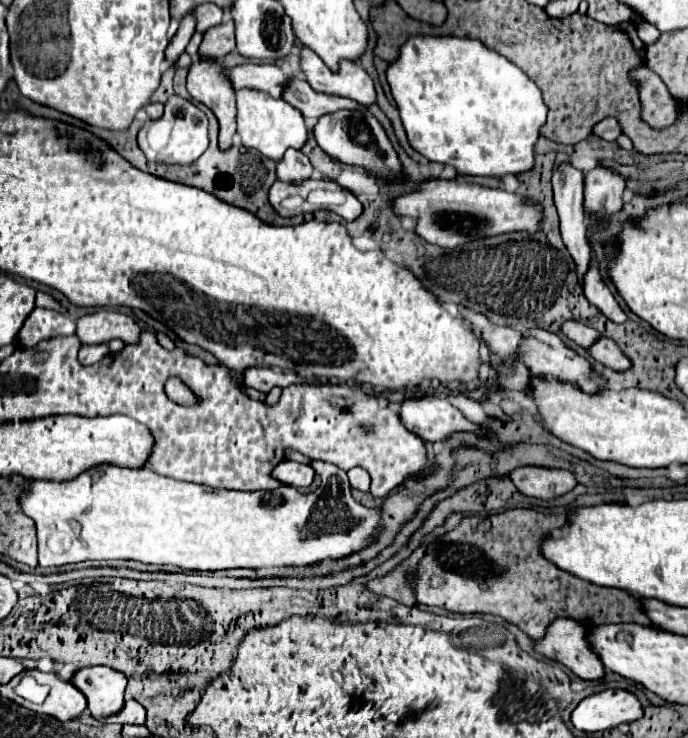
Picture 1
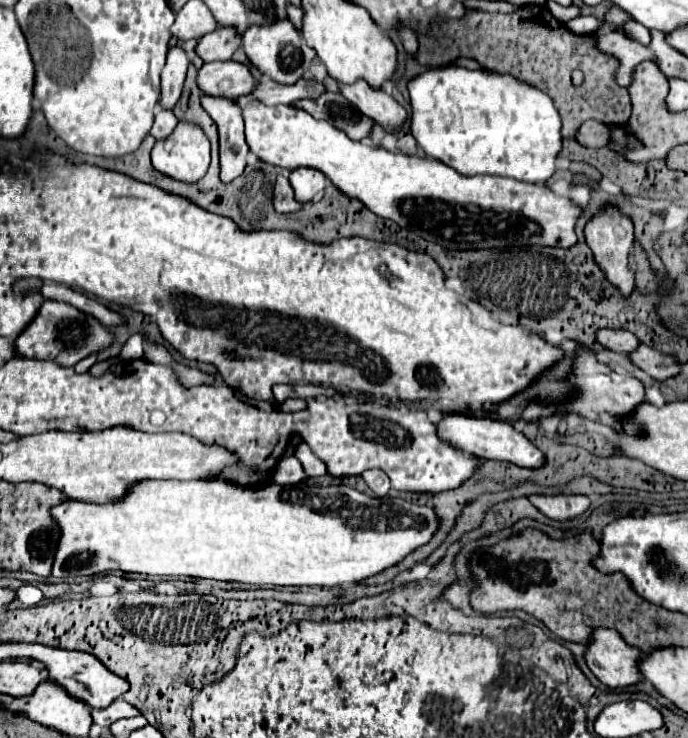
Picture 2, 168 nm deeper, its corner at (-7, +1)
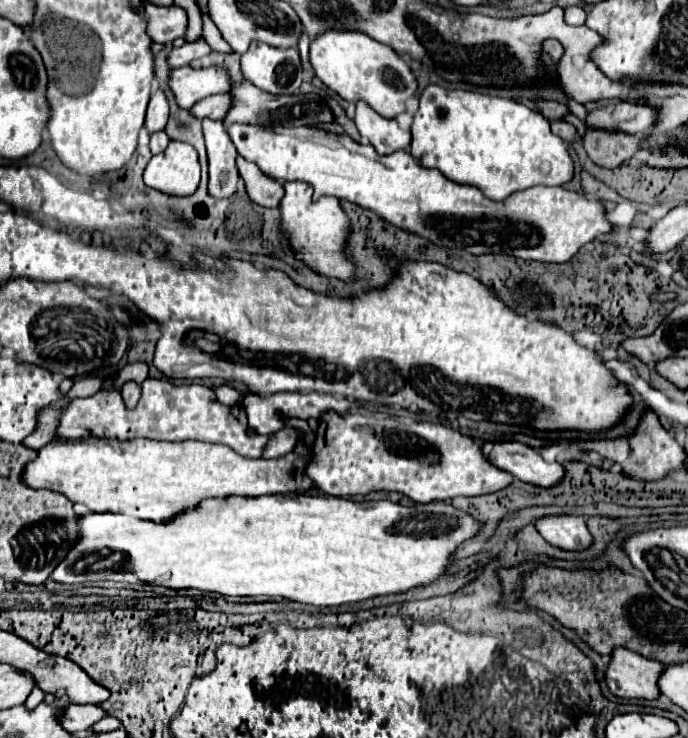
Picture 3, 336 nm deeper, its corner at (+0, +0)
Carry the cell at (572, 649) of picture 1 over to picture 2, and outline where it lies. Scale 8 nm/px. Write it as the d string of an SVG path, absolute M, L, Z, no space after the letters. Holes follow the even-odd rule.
M615 629L593 631L585 661L593 675L607 687L629 687L639 683L641 649L631 647Z

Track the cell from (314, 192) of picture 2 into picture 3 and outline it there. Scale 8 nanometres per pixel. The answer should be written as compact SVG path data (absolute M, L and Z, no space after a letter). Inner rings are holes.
M284 182L284 198L280 202L280 214L282 214L282 228L286 230L290 244L296 252L296 258L302 260L306 266L310 266L314 272L324 276L334 276L340 280L352 278L352 264L348 256L344 254L346 234L348 234L348 218L342 212L336 198L320 196L320 200L314 200L314 188L306 182Z

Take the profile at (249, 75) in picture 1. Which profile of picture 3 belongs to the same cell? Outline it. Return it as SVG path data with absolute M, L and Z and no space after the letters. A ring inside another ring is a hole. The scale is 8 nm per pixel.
M182 66L172 70L170 88L178 100L178 106L192 108L206 96L230 92L232 80L228 68L222 66L202 66L198 70L192 66Z

